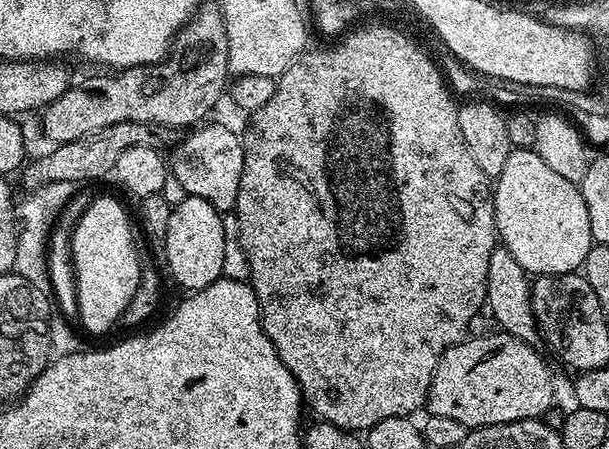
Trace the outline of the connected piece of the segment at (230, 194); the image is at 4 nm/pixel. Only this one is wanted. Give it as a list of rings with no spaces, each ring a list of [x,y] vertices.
[[[209,123],[192,128],[187,133],[188,137],[186,134],[170,150],[169,173],[177,179],[177,183],[181,183],[186,196],[205,199],[205,203],[213,203],[215,209],[227,215],[234,210],[237,191],[241,187],[243,138],[227,125],[207,124]]]

